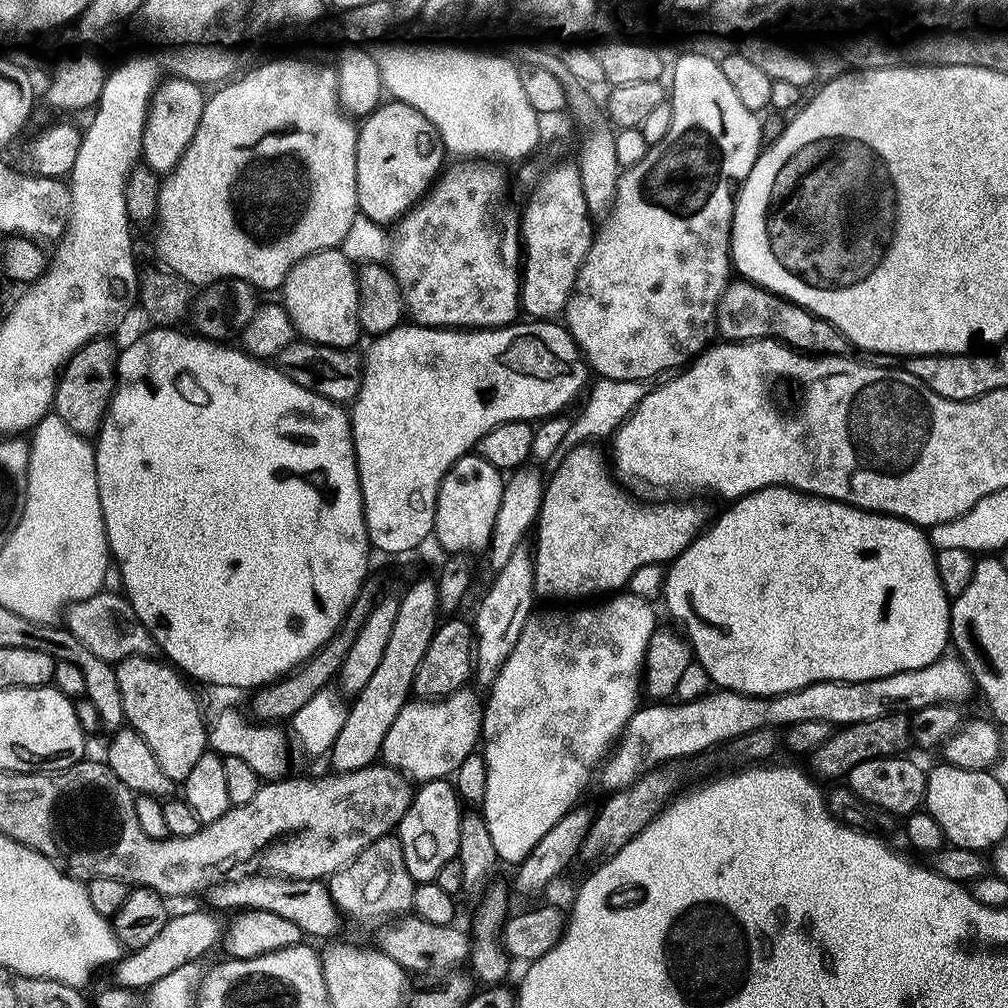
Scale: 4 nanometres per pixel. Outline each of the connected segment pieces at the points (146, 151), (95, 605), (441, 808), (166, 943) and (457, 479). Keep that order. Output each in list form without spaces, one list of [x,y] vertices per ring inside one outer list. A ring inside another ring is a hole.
[[[179,74],[161,80],[148,107],[142,134],[140,154],[147,168],[157,174],[167,174],[178,166],[182,154],[186,154],[186,146],[194,138],[194,130],[198,130],[198,122],[202,122],[205,99],[205,89],[194,80],[185,80]]]
[[[101,591],[77,604],[69,604],[66,609],[66,627],[69,632],[98,658],[109,662],[119,662],[128,656],[155,657],[158,649],[156,639],[142,626],[138,614],[134,614],[128,597],[119,592]]]
[[[449,779],[430,780],[423,783],[408,803],[406,814],[396,827],[404,860],[415,883],[423,883],[424,871],[434,874],[444,863],[457,857],[460,842],[459,830],[462,804],[456,795],[455,785]]]
[[[201,909],[171,915],[164,924],[164,928],[152,936],[148,944],[122,956],[113,969],[115,983],[124,989],[146,990],[170,972],[184,965],[197,963],[206,952],[215,945],[217,947],[224,934],[223,923],[220,924],[216,918],[218,916],[213,911]]]
[[[475,454],[458,458],[458,462],[450,466],[438,486],[432,523],[434,540],[445,548],[445,553],[476,554],[487,549],[492,542],[492,527],[498,518],[498,506],[502,502],[505,483],[501,469],[490,466],[486,458]]]

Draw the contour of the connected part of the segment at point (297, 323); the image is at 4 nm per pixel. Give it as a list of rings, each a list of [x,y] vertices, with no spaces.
[[[339,247],[327,248],[321,252],[310,254],[302,258],[292,267],[290,274],[282,285],[282,303],[284,309],[290,314],[292,325],[303,339],[309,340],[312,344],[322,346],[334,346],[335,348],[357,347],[362,329],[358,318],[358,302],[360,301],[360,281],[358,279],[358,268],[353,261],[342,254]]]

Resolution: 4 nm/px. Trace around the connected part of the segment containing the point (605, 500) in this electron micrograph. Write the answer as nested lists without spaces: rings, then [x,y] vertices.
[[[585,443],[570,450],[558,470],[547,477],[544,496],[540,499],[540,513],[534,525],[536,548],[532,552],[534,582],[540,596],[599,597],[615,593],[627,585],[640,566],[664,566],[675,560],[705,527],[703,506],[691,504],[688,498],[668,498],[665,504],[635,504],[628,500],[606,463],[605,453],[603,456],[594,447]]]

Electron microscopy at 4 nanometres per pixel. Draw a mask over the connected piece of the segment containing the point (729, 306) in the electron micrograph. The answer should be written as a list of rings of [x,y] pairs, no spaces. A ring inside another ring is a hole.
[[[743,278],[729,279],[728,285],[724,287],[716,307],[716,331],[724,342],[781,340],[797,350],[811,350],[816,354],[842,356],[846,352],[843,334],[830,321],[813,316],[808,309]]]

